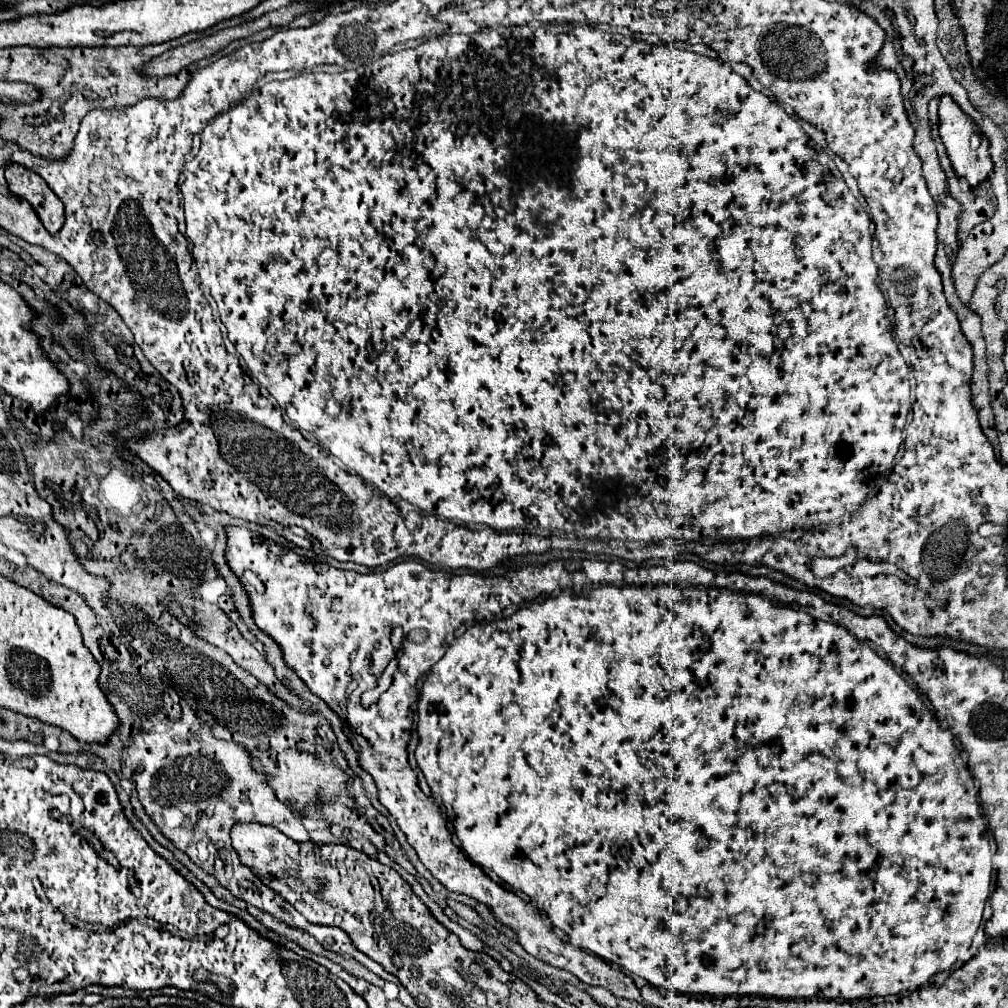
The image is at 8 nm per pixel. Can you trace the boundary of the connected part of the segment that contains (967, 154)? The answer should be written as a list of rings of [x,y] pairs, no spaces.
[[[943,95],[941,101],[939,101],[939,135],[943,139],[943,145],[947,149],[947,155],[951,159],[955,173],[959,177],[965,177],[971,187],[977,187],[991,173],[993,161],[991,161],[991,155],[989,155],[989,143],[987,141],[981,141],[981,145],[977,149],[971,149],[969,137],[973,133],[975,133],[975,125],[971,123],[971,119],[965,117],[965,113],[953,103],[953,99],[949,95]]]

